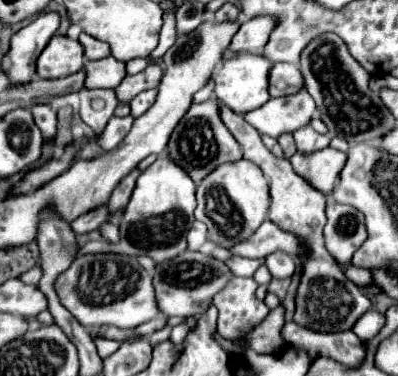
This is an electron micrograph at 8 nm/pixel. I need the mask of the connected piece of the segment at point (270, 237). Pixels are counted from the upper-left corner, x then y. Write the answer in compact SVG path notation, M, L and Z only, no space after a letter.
M263 221L261 227L243 243L233 245L229 251L239 257L257 257L263 259L273 251L285 251L291 255L301 255L305 253L305 247L297 235L291 235L287 231L281 231L273 221Z

